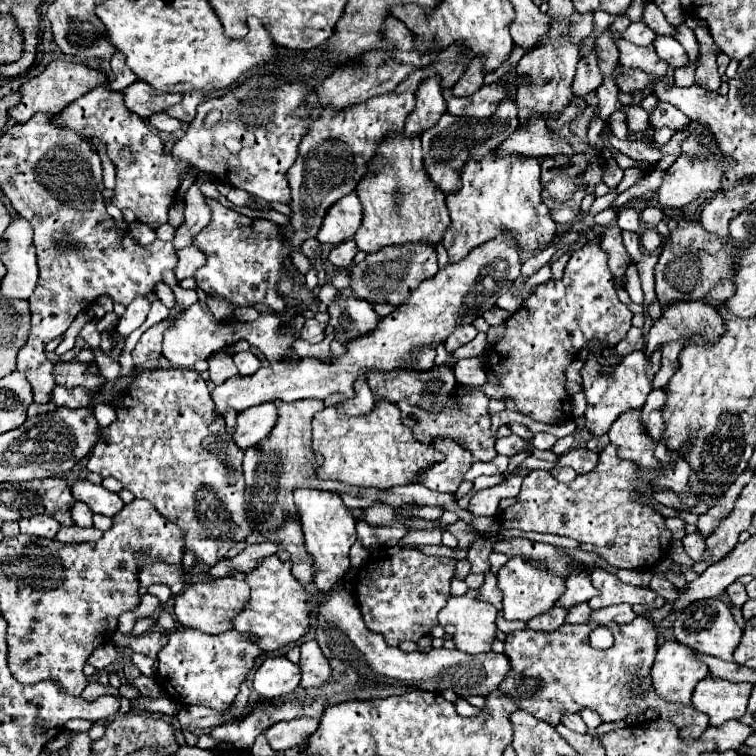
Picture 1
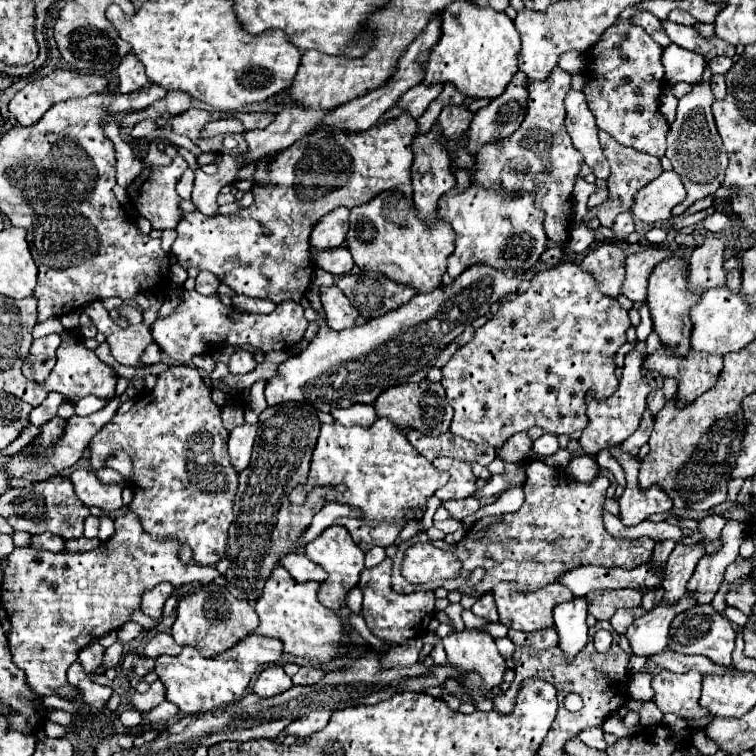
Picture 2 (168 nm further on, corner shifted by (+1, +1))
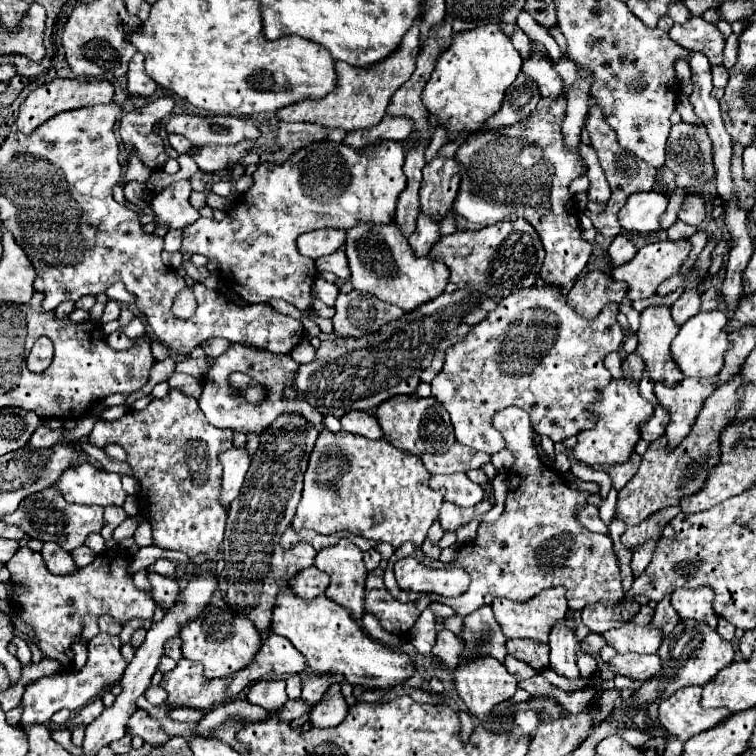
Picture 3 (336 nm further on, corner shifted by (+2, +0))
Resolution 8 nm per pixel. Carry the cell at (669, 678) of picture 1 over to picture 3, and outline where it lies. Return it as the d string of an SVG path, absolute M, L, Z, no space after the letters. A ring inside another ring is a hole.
M685 687L659 705L659 723L667 733L689 741L689 737L717 727L733 715L729 709L703 709L699 703L701 691L701 687Z

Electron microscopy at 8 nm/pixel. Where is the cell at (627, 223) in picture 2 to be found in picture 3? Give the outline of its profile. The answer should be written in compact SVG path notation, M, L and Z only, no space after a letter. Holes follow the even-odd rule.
M617 235L609 247L609 257L611 257L613 267L629 263L635 257L635 253L637 253L637 249L627 235Z

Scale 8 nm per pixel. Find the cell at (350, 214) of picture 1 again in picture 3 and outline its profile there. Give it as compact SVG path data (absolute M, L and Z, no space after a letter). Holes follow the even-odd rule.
M319 229L301 235L297 239L297 249L301 255L311 257L315 261L317 257L337 251L343 243L345 243L345 233L341 229Z

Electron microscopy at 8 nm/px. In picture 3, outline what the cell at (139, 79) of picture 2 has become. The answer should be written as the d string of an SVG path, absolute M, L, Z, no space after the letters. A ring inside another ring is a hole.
M135 53L133 59L129 61L129 73L127 73L127 87L129 93L137 93L137 95L153 95L157 89L157 83L145 73L145 65L143 65L143 55Z

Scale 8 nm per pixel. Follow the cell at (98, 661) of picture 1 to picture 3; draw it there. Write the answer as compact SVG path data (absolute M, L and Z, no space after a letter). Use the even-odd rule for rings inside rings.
M99 633L89 641L89 657L85 667L79 671L69 671L63 675L53 675L53 677L41 677L33 685L27 687L23 695L23 713L21 713L21 725L35 725L35 723L47 723L53 713L61 709L77 711L83 705L89 705L103 689L111 687L117 683L127 667L125 657L121 655L121 639L113 637L109 633Z

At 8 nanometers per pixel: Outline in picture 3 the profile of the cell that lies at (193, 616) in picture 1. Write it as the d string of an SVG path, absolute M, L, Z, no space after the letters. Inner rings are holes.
M217 595L213 603L207 605L205 611L195 621L191 621L179 635L183 639L183 657L189 661L201 661L205 667L205 677L209 679L227 677L237 669L249 665L249 661L253 661L253 657L257 655L257 649L261 649L263 641L255 625L249 619L233 613L233 609L225 605Z

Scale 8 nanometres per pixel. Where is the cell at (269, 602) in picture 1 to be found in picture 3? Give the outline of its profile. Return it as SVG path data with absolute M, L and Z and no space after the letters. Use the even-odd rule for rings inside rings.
M285 589L277 597L271 629L273 633L289 639L293 647L305 655L311 673L323 675L327 671L339 671L351 685L359 685L369 691L399 685L407 681L415 671L413 661L407 653L389 649L383 643L373 641L353 621L349 609L337 605L335 601L329 601L325 595L319 595L313 601L305 601L291 589Z

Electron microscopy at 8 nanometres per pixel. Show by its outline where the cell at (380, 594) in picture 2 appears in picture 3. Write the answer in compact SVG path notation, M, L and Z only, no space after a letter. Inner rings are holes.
M379 567L367 575L365 611L373 613L387 631L397 635L407 635L419 617L415 603L401 603L385 589L383 569Z

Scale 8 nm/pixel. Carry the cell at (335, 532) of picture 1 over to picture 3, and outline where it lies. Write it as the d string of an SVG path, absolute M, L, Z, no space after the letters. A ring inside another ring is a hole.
M341 539L335 547L327 547L317 553L315 567L329 573L331 585L325 597L337 601L339 605L351 609L353 619L359 621L365 615L365 577L367 569L363 565L363 553L351 539Z

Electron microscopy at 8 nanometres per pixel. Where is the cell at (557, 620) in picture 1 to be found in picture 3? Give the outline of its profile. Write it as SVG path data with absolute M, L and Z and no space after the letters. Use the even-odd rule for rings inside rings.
M511 639L507 641L507 653L515 659L525 661L535 671L549 667L549 645L533 639Z

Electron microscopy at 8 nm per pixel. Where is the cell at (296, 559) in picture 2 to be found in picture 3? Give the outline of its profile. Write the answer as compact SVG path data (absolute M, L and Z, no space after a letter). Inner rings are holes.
M309 567L291 579L293 593L297 593L297 597L305 597L305 599L313 599L313 597L325 593L327 587L329 587L329 575L319 571L317 567Z

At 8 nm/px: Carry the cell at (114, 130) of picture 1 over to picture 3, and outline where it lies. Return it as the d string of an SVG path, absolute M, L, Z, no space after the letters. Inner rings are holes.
M177 181L157 193L151 201L151 209L159 221L167 223L171 229L185 229L197 219L197 211L189 203L191 183Z

